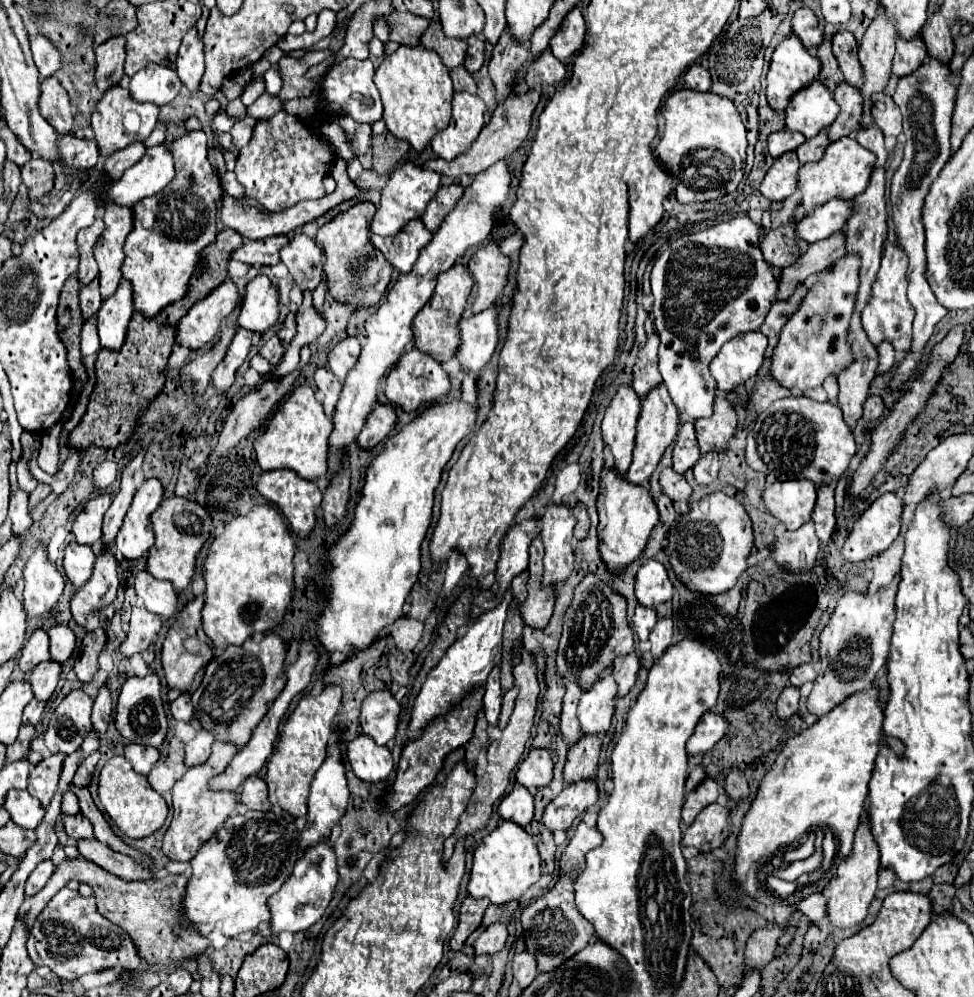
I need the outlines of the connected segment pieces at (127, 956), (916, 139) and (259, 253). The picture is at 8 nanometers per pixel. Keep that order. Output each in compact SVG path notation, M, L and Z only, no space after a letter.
M62 888L38 914L30 936L34 938L36 952L42 960L42 966L48 966L62 980L76 980L82 974L108 970L120 964L124 970L138 968L142 958L134 950L134 942L120 928L106 920L94 906L94 898L82 898L70 888Z
M934 58L928 60L928 64L922 64L914 74L900 78L896 92L894 92L894 102L904 114L904 158L898 166L898 170L892 176L892 186L890 186L890 202L892 202L892 216L896 224L896 232L900 236L900 246L904 246L910 266L908 266L908 298L910 304L916 310L914 316L914 332L912 332L912 346L906 352L904 362L898 364L892 380L888 382L890 392L900 392L910 378L914 378L922 356L924 356L924 346L928 344L934 324L942 320L948 310L936 300L934 292L930 290L930 284L926 282L924 276L924 230L922 230L922 202L928 194L928 186L938 178L938 172L950 158L950 118L954 110L954 94L956 88L950 86L948 78L948 66L942 62L936 62Z
M270 236L264 240L244 240L240 248L232 252L234 260L240 260L244 264L256 266L256 264L276 264L280 260L280 250L286 246L286 236Z

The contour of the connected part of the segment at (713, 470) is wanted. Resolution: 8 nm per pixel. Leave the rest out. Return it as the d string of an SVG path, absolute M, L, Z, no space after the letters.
M710 452L706 456L700 458L700 462L692 468L694 472L694 480L700 486L708 486L718 478L718 470L720 470L720 462L718 462L718 454Z

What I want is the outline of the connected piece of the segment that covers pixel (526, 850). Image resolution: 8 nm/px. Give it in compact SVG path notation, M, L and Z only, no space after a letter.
M502 822L496 830L482 838L474 850L468 894L472 898L488 898L492 904L506 904L520 898L540 878L540 856L532 836L514 822Z

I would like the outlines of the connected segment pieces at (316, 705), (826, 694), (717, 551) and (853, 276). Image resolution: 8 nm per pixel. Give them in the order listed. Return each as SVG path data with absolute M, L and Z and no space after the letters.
M328 686L322 690L322 694L314 698L304 696L282 726L276 750L268 760L266 786L268 786L268 798L272 806L278 806L288 816L294 818L306 816L306 798L314 774L326 758L326 744L332 736L332 720L336 718L340 708L340 696L342 696L340 686Z
M900 574L874 592L846 592L830 614L826 628L820 634L820 662L822 668L814 680L814 690L808 696L808 710L816 716L830 712L850 694L872 686L878 670L888 660L888 646L894 622L894 596Z
M714 492L692 504L690 512L678 518L676 528L668 534L668 552L674 574L694 592L722 594L728 592L740 574L748 568L748 554L754 544L752 522L740 502Z
M844 254L832 262L828 270L830 272L808 290L798 310L784 324L772 354L768 376L788 390L798 388L806 392L822 386L828 376L838 376L854 362L852 348L848 344L848 332L860 286L860 258L856 254Z

